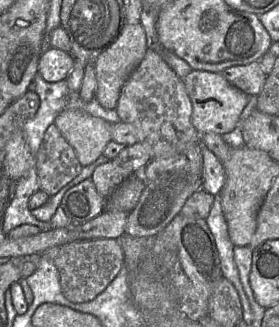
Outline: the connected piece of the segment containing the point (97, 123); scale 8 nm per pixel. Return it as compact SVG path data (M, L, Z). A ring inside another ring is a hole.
M78 109L62 111L55 125L73 147L82 166L92 164L111 141L112 123Z

